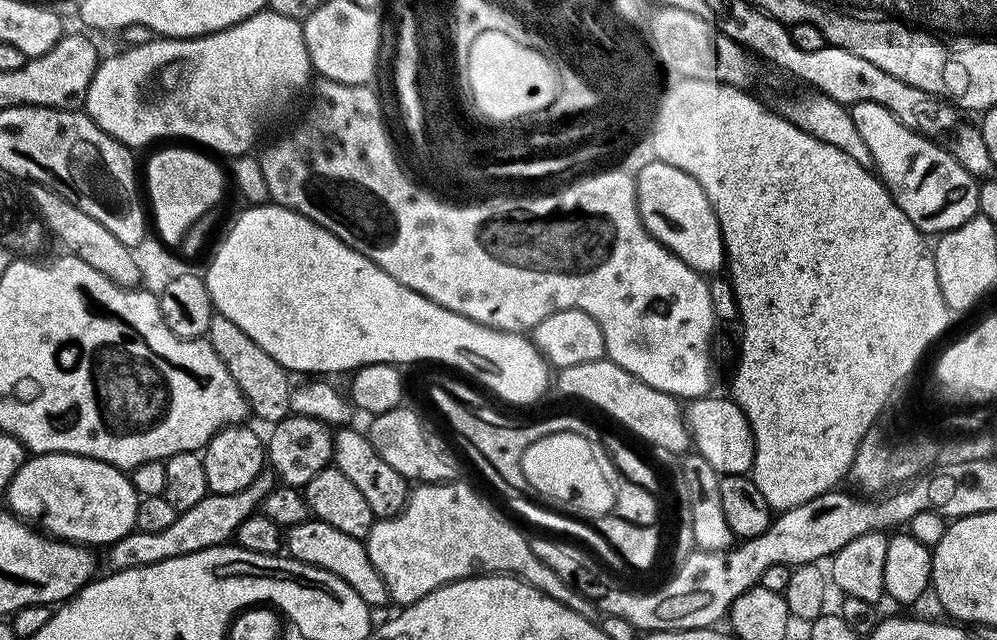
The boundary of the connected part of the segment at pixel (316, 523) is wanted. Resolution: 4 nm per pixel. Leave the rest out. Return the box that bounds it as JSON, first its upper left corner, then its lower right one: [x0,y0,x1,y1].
[286,518,389,610]

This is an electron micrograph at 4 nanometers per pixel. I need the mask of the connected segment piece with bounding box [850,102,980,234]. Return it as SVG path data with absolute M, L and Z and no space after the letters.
M858 102L851 105L850 111L854 118L854 126L858 126L858 134L862 134L866 147L870 149L870 158L879 179L902 210L902 214L906 214L906 218L914 222L919 232L943 234L962 226L962 222L970 222L970 218L977 216L980 211L978 206L980 184L961 166L948 148L947 150L943 148L943 143L928 139L914 129L907 128L895 114L878 102Z

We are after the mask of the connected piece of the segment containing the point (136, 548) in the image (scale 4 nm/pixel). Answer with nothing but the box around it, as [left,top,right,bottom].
[107,470,277,572]

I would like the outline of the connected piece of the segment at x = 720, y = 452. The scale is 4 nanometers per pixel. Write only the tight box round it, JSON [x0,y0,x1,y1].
[686,394,754,476]

